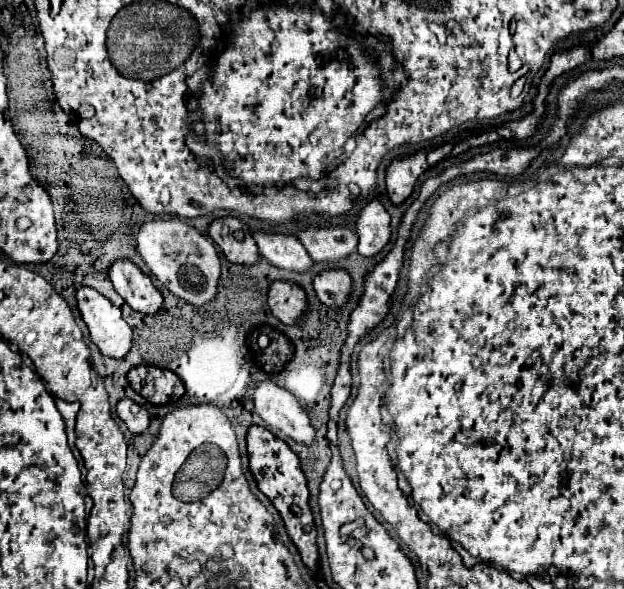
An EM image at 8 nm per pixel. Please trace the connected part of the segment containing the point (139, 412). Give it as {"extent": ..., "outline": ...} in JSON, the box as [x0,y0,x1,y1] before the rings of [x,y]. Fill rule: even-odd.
{"extent":[116,398,150,434],"outline":[[[122,398],[118,402],[118,408],[116,408],[118,416],[124,420],[124,424],[128,426],[128,430],[132,434],[142,434],[148,424],[150,424],[150,416],[148,416],[148,410],[140,404],[136,404],[134,400],[130,398]]]}

